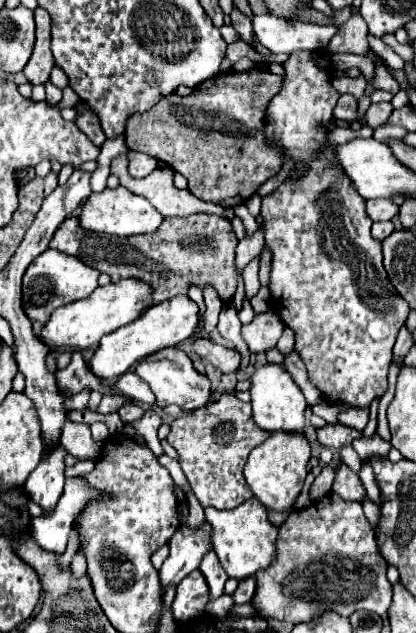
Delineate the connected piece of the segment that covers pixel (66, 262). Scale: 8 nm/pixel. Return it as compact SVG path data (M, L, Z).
M46 249L42 255L38 255L28 271L24 273L24 311L30 321L46 323L48 317L52 315L54 309L72 303L76 299L88 297L96 287L98 287L98 271L84 265L80 259L58 253L56 249Z

